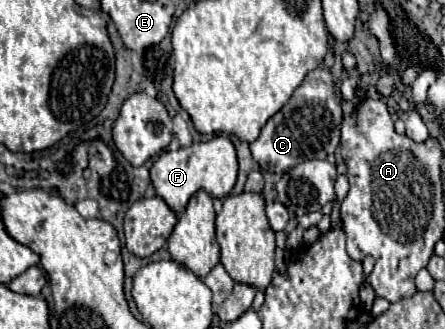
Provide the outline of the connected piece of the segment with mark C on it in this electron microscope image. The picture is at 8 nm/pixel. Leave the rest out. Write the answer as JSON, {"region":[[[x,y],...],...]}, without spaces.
{"region":[[[319,67],[305,77],[303,85],[297,87],[289,103],[273,119],[267,121],[267,125],[261,129],[259,139],[253,141],[249,147],[253,159],[261,165],[263,171],[285,173],[289,167],[295,167],[301,161],[327,159],[327,155],[337,149],[339,137],[341,137],[341,103],[333,89],[331,71]]]}

